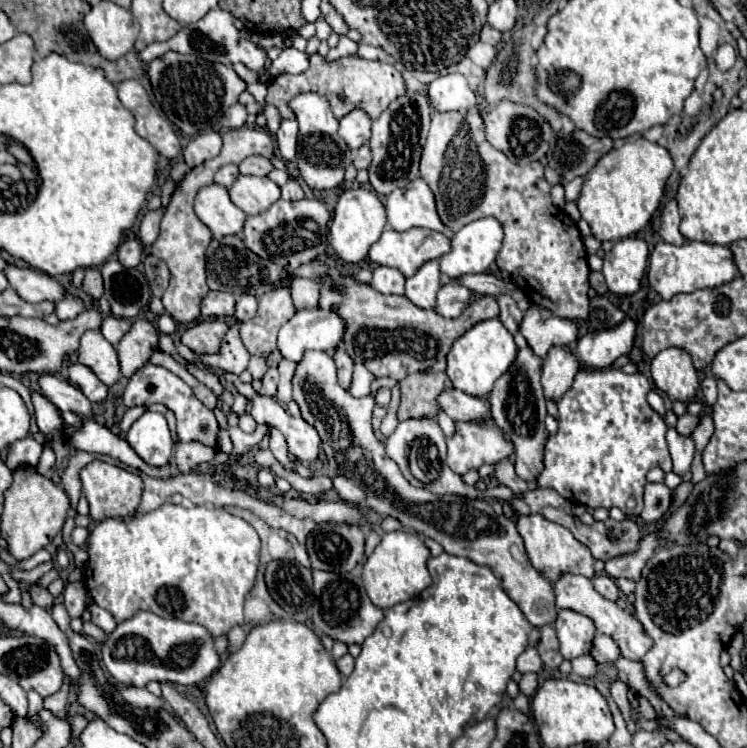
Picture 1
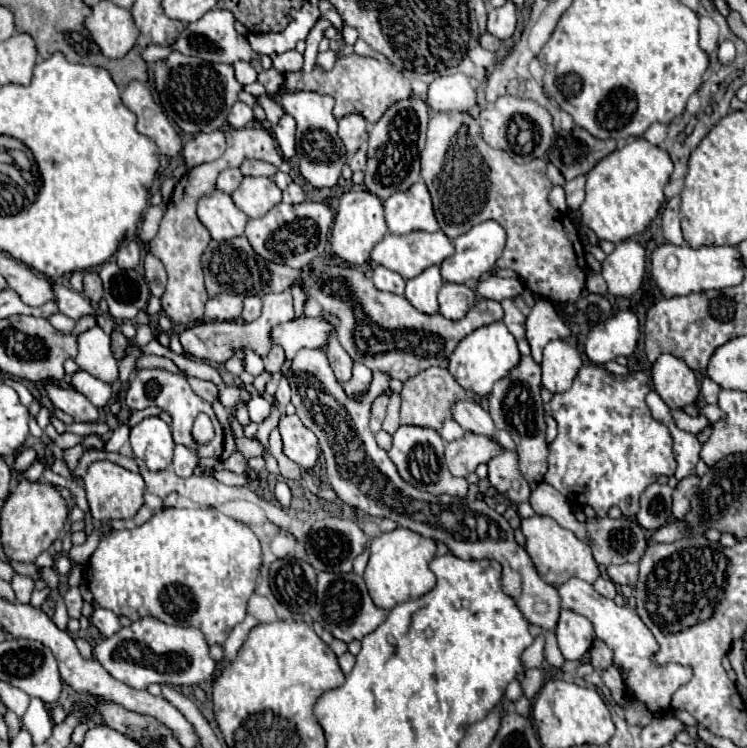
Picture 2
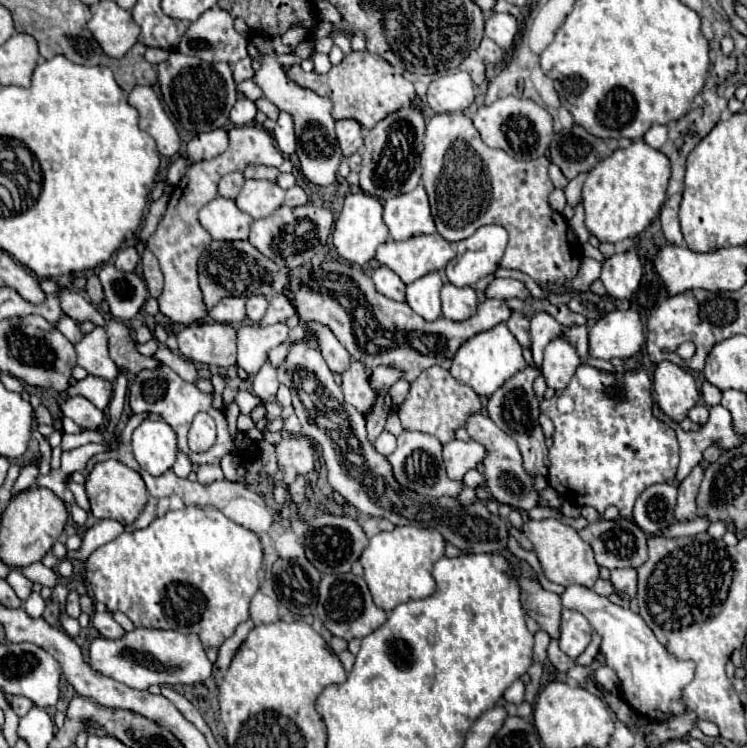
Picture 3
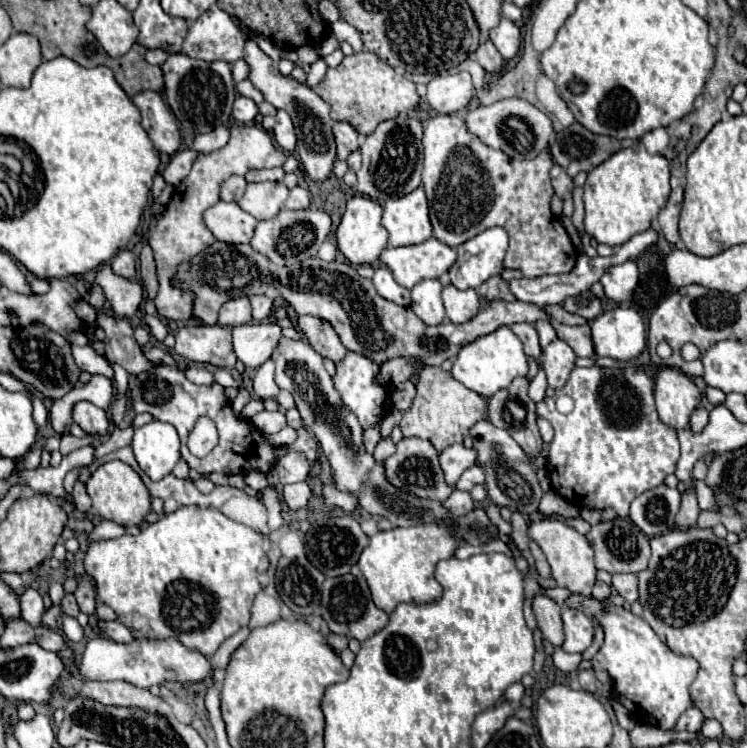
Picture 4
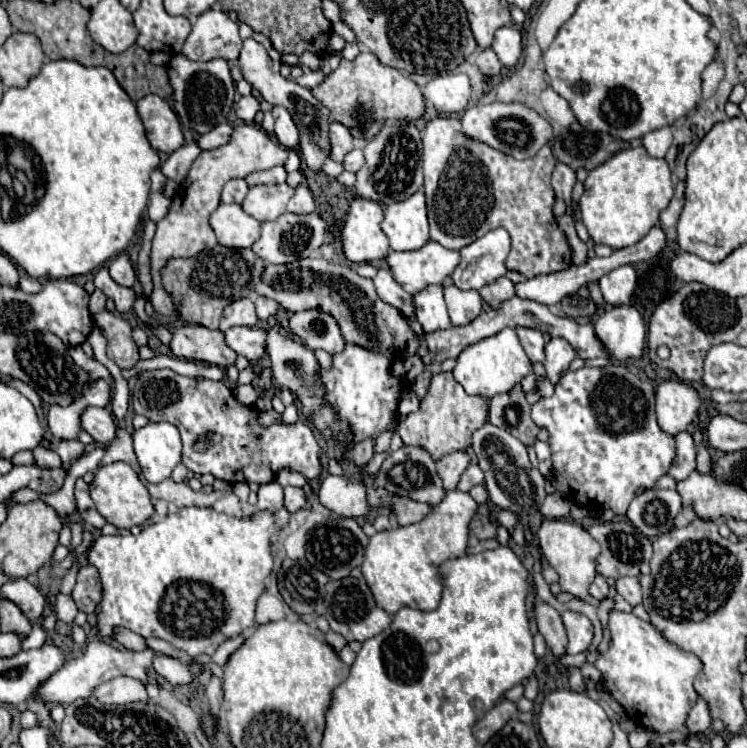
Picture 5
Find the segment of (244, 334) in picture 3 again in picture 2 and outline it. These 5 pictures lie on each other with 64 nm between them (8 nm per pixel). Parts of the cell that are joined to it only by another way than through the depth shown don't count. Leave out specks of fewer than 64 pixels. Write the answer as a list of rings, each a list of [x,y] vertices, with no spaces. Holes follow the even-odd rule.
[[[296,318],[284,324],[278,324],[276,328],[272,328],[272,344],[280,344],[286,350],[286,358],[294,358],[294,354],[300,348],[322,348],[326,344],[326,338],[332,334],[332,326],[328,322],[322,322],[320,318]],[[242,348],[242,352],[244,352],[244,370],[246,372],[250,372],[252,376],[254,374],[260,374],[262,370],[264,370],[264,364],[262,364],[262,358],[256,354],[256,352],[252,352],[250,348]]]

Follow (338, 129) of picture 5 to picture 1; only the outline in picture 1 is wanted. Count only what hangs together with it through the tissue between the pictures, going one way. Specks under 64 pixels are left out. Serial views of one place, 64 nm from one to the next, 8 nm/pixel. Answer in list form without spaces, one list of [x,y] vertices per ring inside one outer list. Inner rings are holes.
[[[352,110],[340,120],[340,136],[348,144],[350,150],[358,150],[362,144],[370,140],[370,124],[372,120],[368,118],[366,112],[362,110]]]

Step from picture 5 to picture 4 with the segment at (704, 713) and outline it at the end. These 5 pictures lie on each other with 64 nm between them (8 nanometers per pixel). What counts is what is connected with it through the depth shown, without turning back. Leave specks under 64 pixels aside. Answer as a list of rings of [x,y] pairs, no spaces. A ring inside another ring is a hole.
[[[692,706],[690,710],[686,710],[686,714],[682,714],[682,718],[676,724],[676,730],[688,730],[688,732],[700,732],[702,724],[704,724],[704,714],[700,708]]]

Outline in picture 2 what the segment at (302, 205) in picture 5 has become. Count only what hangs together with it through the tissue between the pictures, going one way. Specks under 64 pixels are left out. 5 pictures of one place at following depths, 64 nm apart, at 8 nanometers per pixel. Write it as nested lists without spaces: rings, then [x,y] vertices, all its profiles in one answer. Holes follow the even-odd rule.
[[[290,184],[284,190],[284,202],[288,202],[288,204],[300,204],[300,202],[304,202],[304,190],[298,184]]]

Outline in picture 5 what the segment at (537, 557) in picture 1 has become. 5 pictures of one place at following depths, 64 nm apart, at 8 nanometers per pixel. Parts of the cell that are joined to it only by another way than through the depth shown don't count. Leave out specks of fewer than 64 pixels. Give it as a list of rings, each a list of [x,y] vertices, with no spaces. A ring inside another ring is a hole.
[[[544,520],[542,526],[536,532],[536,538],[540,542],[542,554],[546,556],[548,564],[558,572],[560,576],[560,588],[572,596],[578,596],[586,600],[588,604],[598,606],[599,600],[588,596],[588,586],[596,576],[596,558],[600,554],[600,544],[584,530],[578,522],[568,520]]]

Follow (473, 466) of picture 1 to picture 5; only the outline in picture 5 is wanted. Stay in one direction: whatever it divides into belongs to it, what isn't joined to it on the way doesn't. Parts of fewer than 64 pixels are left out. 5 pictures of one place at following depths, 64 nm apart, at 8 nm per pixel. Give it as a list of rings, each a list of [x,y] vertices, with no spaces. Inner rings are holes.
[[[466,452],[448,454],[446,458],[440,458],[436,462],[436,472],[442,478],[442,486],[444,486],[446,492],[456,488],[456,484],[460,480],[460,474],[468,468],[468,464],[470,464],[470,456]]]

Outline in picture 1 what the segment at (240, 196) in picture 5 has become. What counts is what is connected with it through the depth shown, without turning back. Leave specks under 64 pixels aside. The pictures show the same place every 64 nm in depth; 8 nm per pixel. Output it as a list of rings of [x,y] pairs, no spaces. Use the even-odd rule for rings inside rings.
[[[228,164],[228,166],[222,166],[218,172],[216,172],[216,184],[220,184],[220,186],[224,186],[224,188],[230,188],[232,186],[232,182],[238,178],[238,166],[234,166],[234,164]]]

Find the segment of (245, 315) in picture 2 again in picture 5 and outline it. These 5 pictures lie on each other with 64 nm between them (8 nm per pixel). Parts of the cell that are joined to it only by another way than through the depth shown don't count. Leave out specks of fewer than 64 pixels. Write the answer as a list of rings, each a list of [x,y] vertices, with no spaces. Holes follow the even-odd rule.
[[[262,296],[256,298],[256,312],[258,312],[258,318],[260,318],[260,320],[272,318],[278,310],[280,310],[278,302],[274,302],[274,300],[270,300],[270,298],[262,298]]]

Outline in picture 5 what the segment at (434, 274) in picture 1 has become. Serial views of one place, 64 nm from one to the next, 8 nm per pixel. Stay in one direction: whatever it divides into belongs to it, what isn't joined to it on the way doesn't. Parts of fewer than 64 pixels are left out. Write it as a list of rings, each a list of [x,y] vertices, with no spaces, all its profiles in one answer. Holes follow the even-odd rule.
[[[428,286],[426,290],[418,292],[414,296],[414,304],[416,304],[418,322],[422,324],[424,332],[452,328],[446,312],[446,302],[442,296],[442,286]]]

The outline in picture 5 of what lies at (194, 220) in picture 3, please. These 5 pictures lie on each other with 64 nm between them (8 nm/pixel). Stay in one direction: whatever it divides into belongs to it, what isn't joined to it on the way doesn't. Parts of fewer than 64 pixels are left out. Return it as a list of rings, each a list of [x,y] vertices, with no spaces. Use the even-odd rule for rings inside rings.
[[[236,126],[232,140],[226,146],[220,146],[216,150],[204,150],[192,164],[186,180],[180,184],[172,198],[172,208],[166,218],[156,222],[156,234],[152,238],[152,252],[150,252],[150,268],[152,268],[152,294],[150,302],[154,310],[162,316],[174,316],[174,302],[170,302],[170,294],[162,290],[160,280],[160,268],[166,264],[168,258],[190,258],[204,248],[216,246],[216,234],[210,226],[210,214],[220,204],[220,192],[222,186],[232,178],[246,178],[252,172],[268,170],[274,166],[284,164],[288,158],[288,148],[280,146],[276,140],[272,140],[264,130],[258,126]]]

